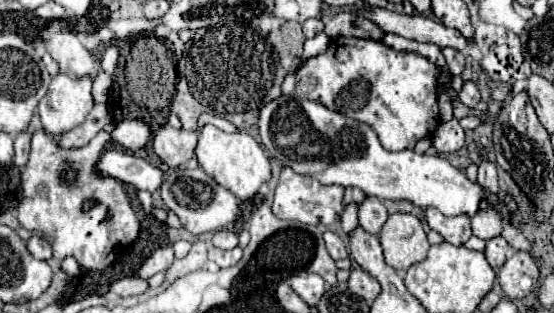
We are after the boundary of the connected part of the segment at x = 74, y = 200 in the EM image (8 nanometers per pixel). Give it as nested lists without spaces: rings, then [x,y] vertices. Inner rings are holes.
[[[46,131],[32,135],[30,159],[22,169],[22,201],[18,203],[18,219],[30,231],[40,231],[52,245],[54,259],[74,257],[86,271],[102,271],[120,251],[138,237],[140,221],[120,181],[100,177],[94,165],[102,157],[110,135],[100,131],[82,149],[58,149],[54,137]],[[90,209],[92,213],[84,213]]]

